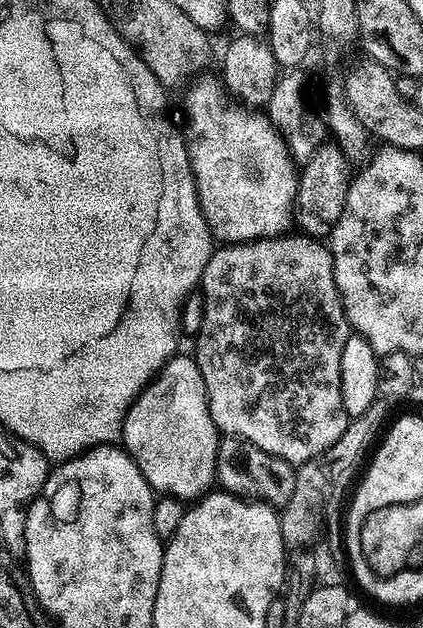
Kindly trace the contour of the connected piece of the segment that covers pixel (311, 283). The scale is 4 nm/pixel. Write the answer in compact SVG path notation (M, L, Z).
M308 236L289 237L260 238L258 242L235 242L214 249L212 256L207 260L207 268L203 268L199 287L199 293L205 299L205 307L202 326L195 337L197 343L195 357L199 372L203 372L203 384L207 388L211 420L216 424L218 431L230 438L247 440L255 444L255 448L263 448L263 452L271 456L279 456L279 460L290 462L296 468L307 460L319 456L327 448L331 448L331 444L335 444L335 440L339 440L339 436L343 436L343 432L349 427L351 419L343 408L339 360L343 360L343 344L347 344L351 327L341 303L339 288L335 284L333 254L328 245L324 241Z

